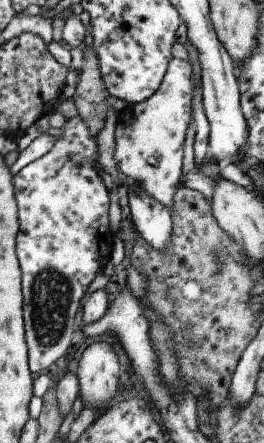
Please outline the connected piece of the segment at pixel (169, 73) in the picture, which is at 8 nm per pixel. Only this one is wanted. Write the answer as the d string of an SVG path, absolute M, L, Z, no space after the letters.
M173 58L168 61L165 73L157 91L147 99L136 104L128 104L117 115L117 124L114 127L114 158L123 179L131 179L139 184L155 201L161 202L169 211L172 197L179 187L179 176L182 171L181 158L183 155L183 138L189 119L191 119L191 68L187 60Z

